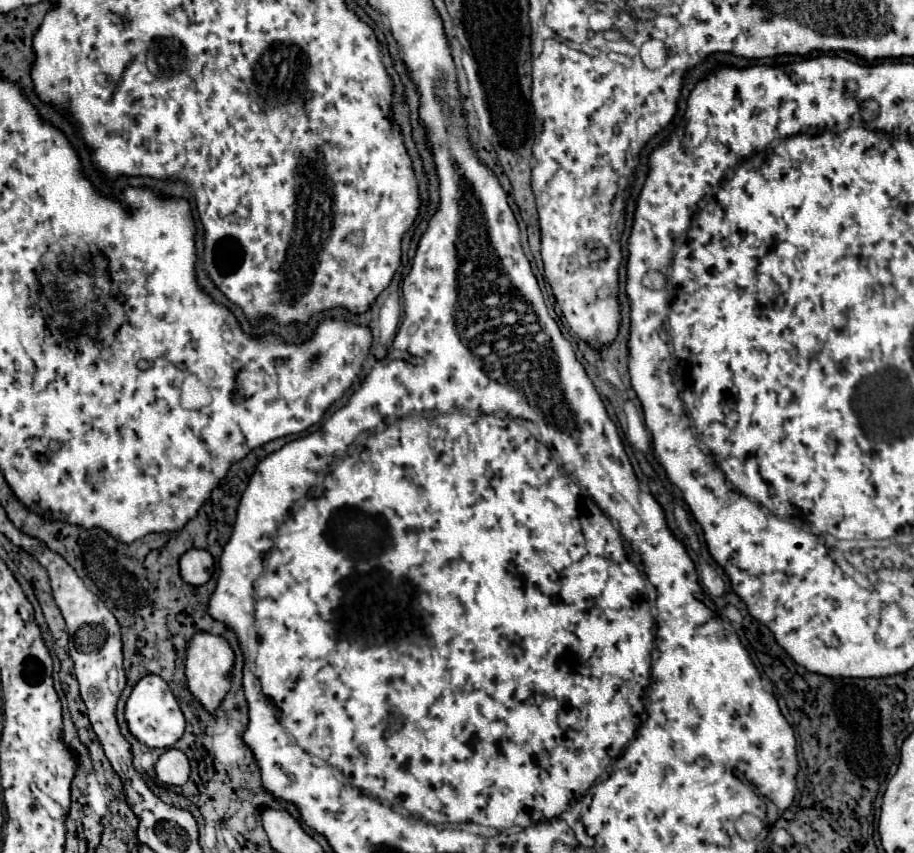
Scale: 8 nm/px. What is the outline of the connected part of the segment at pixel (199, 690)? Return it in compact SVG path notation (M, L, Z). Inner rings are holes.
M197 632L187 648L187 660L185 660L185 676L187 686L191 694L201 702L205 710L215 710L225 694L231 688L231 668L235 664L235 654L223 636L215 636L209 632Z

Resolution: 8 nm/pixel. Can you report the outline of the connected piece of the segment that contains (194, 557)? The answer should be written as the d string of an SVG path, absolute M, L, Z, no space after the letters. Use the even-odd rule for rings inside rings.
M189 550L181 558L183 580L193 586L209 582L213 568L215 568L215 560L207 550Z

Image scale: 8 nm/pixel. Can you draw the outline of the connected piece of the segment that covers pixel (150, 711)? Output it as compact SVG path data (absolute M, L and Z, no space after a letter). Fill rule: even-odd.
M149 674L137 682L125 706L125 718L131 734L149 748L171 748L185 730L185 716L179 708L177 698L173 696L169 684L155 674Z

